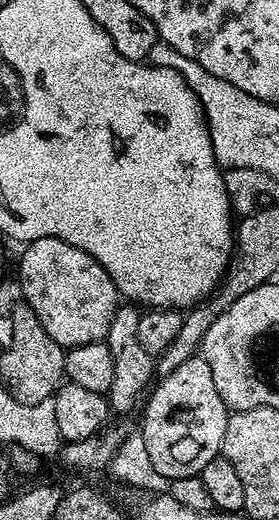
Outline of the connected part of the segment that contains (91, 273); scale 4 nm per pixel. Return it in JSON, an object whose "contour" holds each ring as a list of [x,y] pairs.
{"contour":[[[57,237],[29,241],[25,249],[20,257],[21,298],[46,327],[46,335],[65,350],[104,341],[118,308],[116,285],[108,272],[89,253]]]}

